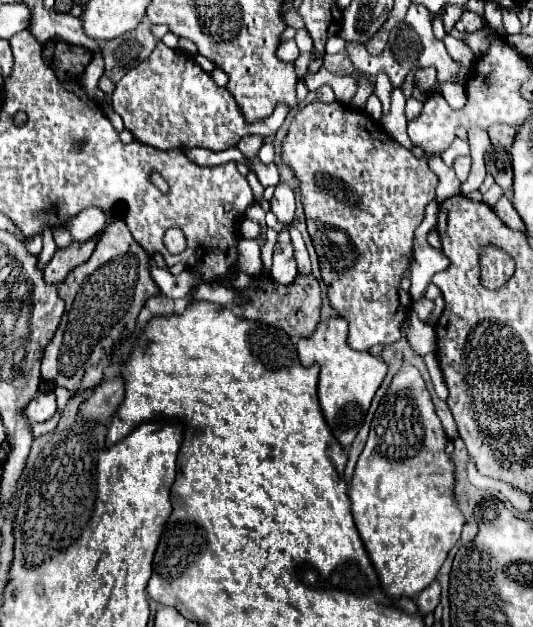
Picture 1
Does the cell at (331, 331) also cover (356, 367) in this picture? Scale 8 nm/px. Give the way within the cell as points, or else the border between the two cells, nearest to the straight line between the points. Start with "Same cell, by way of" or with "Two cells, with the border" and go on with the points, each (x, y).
Same cell, by way of (349, 353)

